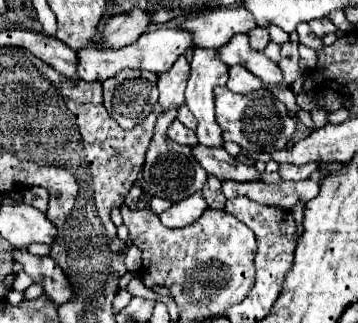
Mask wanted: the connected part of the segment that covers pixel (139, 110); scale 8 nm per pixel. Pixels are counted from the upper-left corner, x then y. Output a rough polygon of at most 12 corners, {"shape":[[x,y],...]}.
{"shape":[[121,70],[103,82],[105,108],[131,130],[159,96],[149,72]]}

